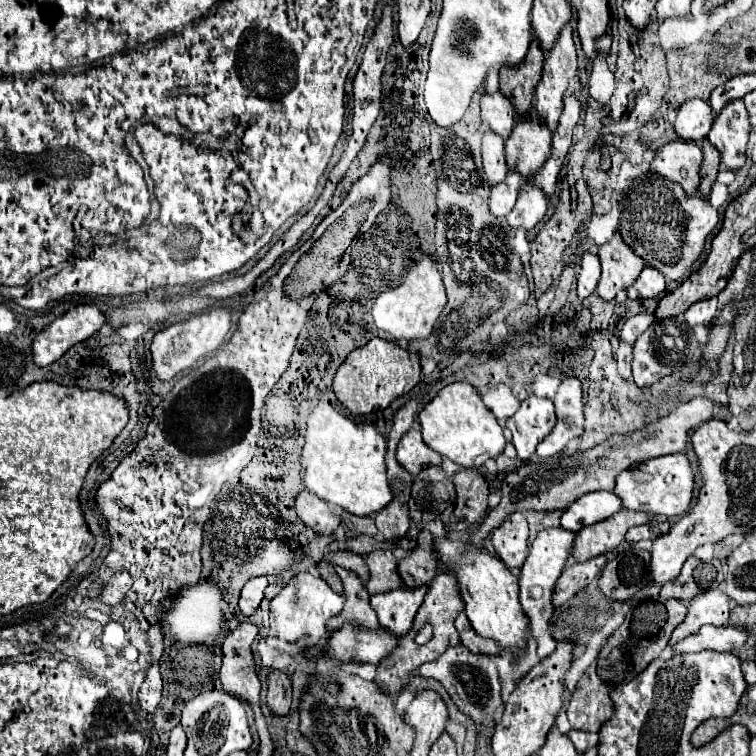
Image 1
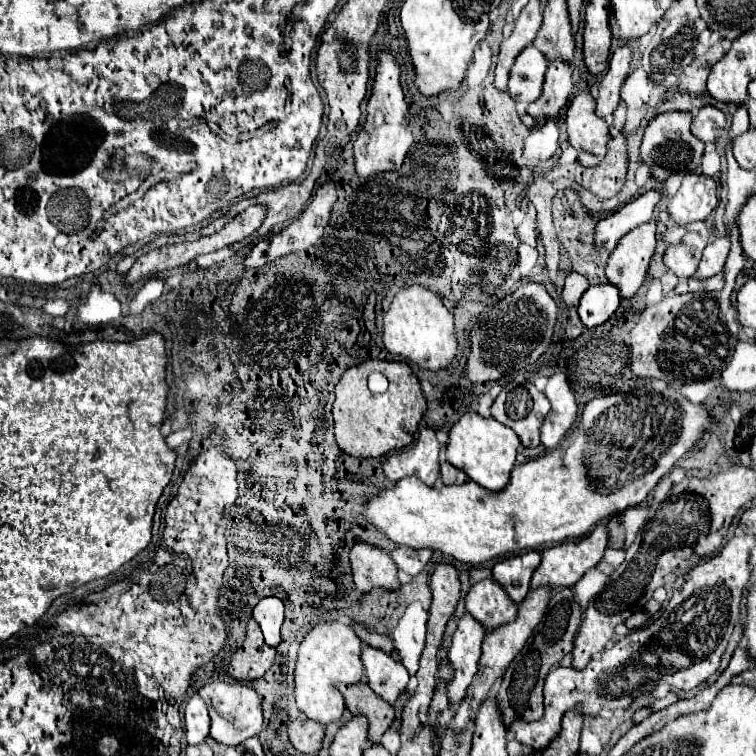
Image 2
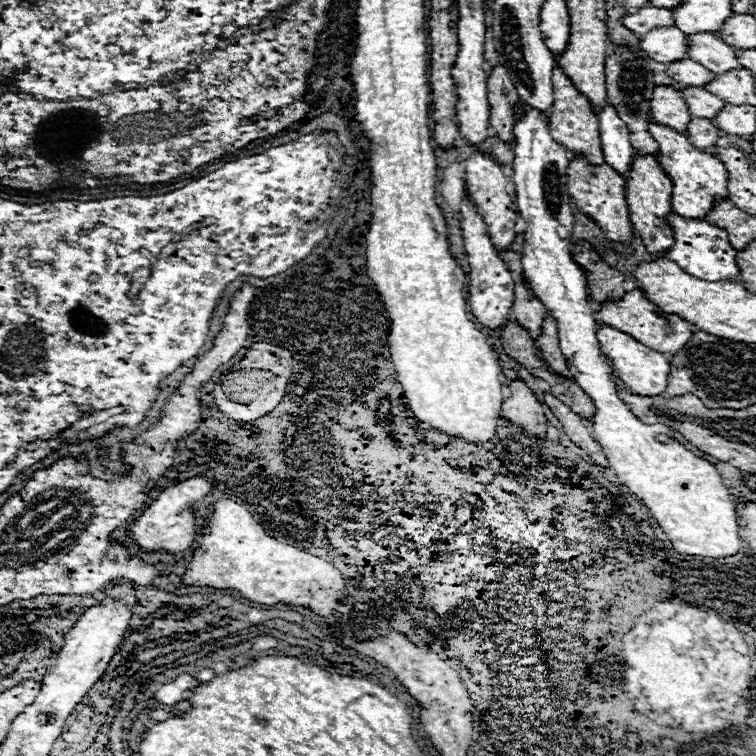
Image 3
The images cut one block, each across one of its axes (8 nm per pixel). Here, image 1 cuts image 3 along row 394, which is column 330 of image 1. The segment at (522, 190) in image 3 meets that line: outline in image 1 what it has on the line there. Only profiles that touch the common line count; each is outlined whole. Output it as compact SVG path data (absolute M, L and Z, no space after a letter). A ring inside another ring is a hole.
M300 572L270 602L270 634L266 638L266 644L276 652L298 656L306 648L320 644L320 640L326 636L326 620L340 614L342 606L344 596L332 592L332 588L320 576Z

